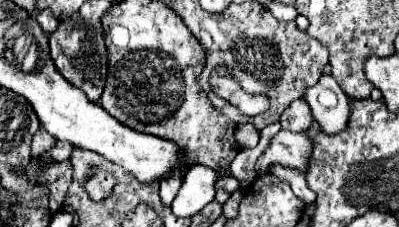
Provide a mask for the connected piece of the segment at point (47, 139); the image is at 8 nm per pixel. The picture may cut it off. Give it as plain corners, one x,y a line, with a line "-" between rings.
40,129
40,131
36,133
36,137
32,139
32,163
46,165
46,163
42,163
42,161
38,159
38,155
40,155
40,153
44,153
46,149
50,149
54,143
56,143
56,139
54,139
54,137
50,137
50,133
48,133
48,131

